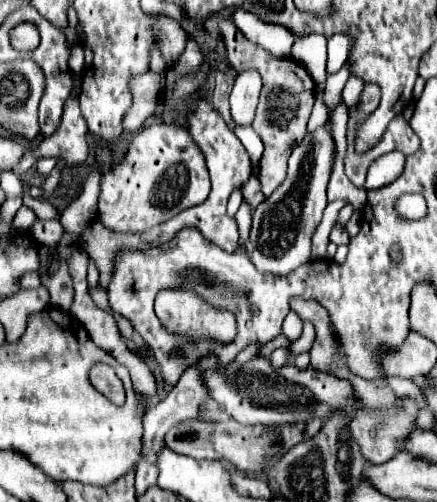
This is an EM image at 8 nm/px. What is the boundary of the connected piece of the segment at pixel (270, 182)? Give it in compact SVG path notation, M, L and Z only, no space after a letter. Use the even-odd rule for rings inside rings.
M227 17L219 19L217 33L219 33L219 39L225 45L229 63L237 71L255 69L261 75L261 81L263 81L263 89L261 89L261 97L259 97L259 109L255 113L253 129L265 145L265 151L263 151L263 157L261 157L261 163L259 163L259 181L261 181L263 195L269 197L281 185L281 181L285 179L289 153L293 151L295 143L299 143L307 133L307 121L309 121L311 107L313 107L313 101L315 101L313 79L305 71L305 67L299 65L297 61L293 61L291 57L275 57L269 51L265 51L263 47L251 45L251 42L243 37L243 33Z

